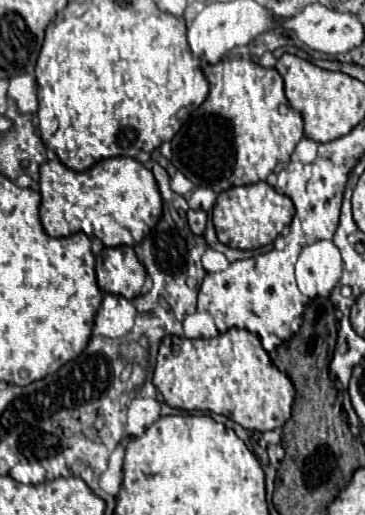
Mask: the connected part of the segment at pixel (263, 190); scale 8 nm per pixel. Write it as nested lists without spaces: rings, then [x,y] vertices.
[[[265,181],[243,185],[243,187],[231,187],[217,195],[215,207],[213,207],[213,225],[217,231],[217,239],[233,249],[259,249],[265,245],[271,245],[281,231],[291,223],[295,215],[295,207],[287,195],[277,193],[271,185]]]

